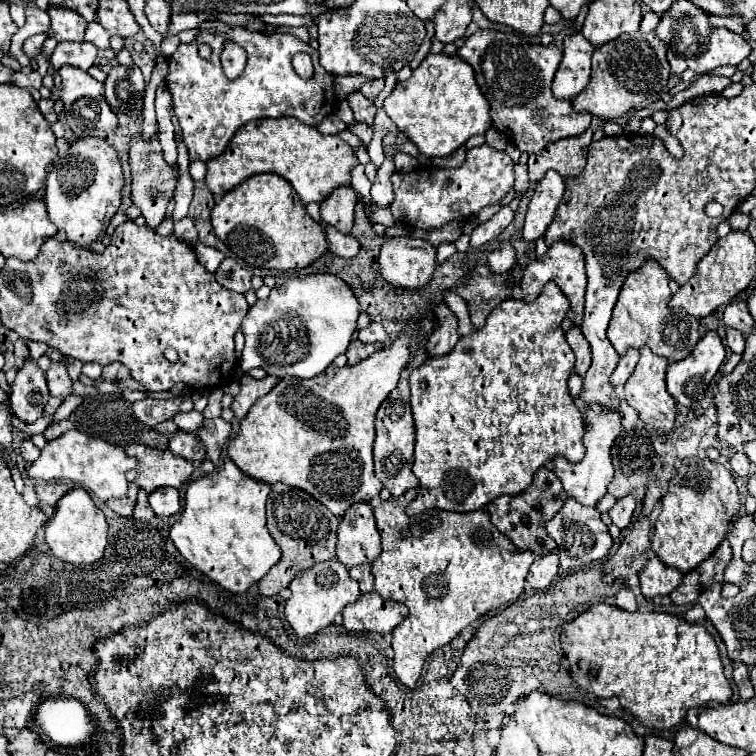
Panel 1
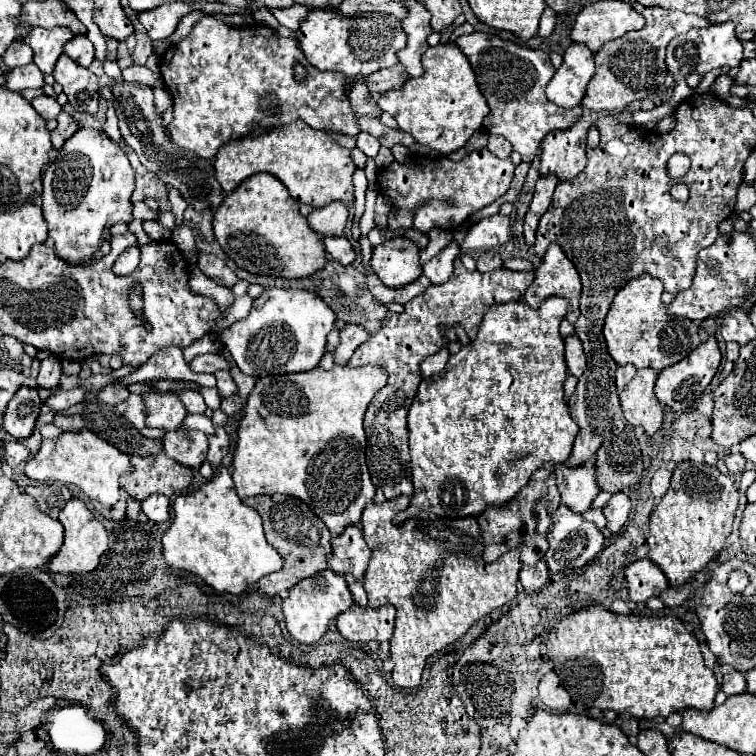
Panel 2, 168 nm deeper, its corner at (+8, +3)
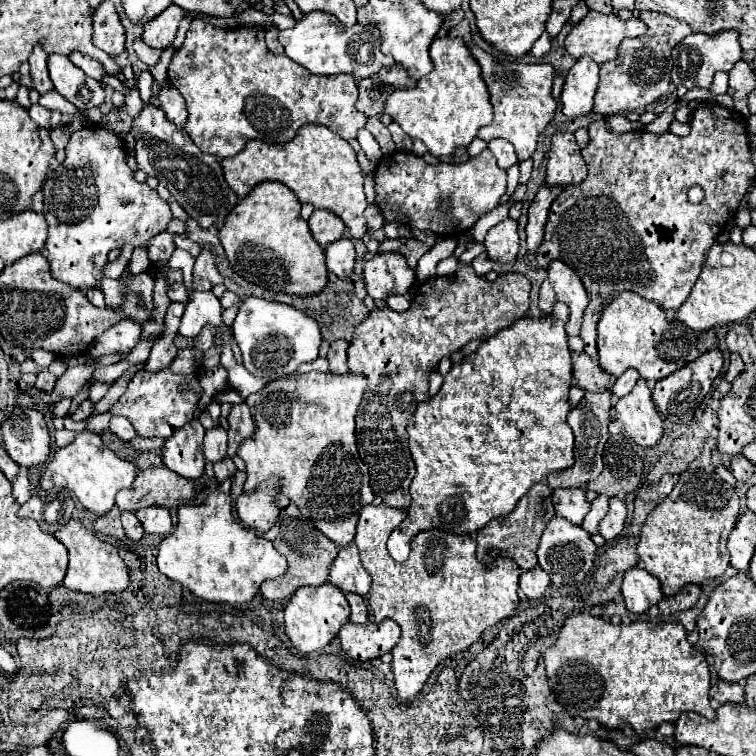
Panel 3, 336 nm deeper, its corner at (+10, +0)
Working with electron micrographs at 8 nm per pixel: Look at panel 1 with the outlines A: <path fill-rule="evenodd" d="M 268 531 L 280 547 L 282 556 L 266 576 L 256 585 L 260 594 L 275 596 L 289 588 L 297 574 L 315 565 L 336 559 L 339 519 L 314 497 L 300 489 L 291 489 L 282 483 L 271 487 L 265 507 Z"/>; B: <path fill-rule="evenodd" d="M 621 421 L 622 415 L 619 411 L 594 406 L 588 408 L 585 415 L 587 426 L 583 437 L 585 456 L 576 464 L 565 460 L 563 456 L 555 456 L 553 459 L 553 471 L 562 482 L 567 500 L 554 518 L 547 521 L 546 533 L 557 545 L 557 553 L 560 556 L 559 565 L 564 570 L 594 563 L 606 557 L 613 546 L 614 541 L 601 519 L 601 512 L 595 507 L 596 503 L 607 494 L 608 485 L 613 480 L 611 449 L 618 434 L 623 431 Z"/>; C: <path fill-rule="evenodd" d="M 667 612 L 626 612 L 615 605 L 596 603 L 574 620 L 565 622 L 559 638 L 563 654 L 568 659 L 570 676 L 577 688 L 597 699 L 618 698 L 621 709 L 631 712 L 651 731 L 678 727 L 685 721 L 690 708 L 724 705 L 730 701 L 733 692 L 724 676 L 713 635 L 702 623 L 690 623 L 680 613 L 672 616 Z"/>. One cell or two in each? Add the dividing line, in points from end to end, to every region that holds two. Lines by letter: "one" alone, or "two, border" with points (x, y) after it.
A: one
B: two, border (567, 497), (572, 497), (583, 505), (594, 507)
C: one

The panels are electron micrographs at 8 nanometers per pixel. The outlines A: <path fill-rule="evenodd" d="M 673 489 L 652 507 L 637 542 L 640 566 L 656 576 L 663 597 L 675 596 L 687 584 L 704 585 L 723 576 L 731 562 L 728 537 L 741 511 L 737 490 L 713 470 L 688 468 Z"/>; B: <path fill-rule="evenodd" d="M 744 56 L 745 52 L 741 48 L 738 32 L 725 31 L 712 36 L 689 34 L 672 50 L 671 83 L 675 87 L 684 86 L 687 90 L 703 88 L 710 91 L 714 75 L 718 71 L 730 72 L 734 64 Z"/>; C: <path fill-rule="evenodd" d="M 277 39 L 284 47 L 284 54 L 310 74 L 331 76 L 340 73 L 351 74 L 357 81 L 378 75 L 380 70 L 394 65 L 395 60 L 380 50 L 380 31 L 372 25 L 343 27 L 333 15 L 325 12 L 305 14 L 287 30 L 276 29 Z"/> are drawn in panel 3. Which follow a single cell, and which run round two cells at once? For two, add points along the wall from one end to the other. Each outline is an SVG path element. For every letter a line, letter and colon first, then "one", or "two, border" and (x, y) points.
A: one
B: one
C: one

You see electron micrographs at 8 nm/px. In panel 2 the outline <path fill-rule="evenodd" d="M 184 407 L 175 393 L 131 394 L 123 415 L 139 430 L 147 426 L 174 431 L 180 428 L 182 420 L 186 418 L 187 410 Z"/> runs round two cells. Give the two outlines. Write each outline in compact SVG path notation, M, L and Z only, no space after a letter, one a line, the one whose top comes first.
M151 392L143 395L143 399L146 405L147 427L163 428L167 431L180 428L182 420L186 418L187 410L177 394Z
M131 394L130 397L127 398L127 408L123 415L128 418L128 422L132 423L136 429L144 429L144 427L147 426L147 412L143 395Z

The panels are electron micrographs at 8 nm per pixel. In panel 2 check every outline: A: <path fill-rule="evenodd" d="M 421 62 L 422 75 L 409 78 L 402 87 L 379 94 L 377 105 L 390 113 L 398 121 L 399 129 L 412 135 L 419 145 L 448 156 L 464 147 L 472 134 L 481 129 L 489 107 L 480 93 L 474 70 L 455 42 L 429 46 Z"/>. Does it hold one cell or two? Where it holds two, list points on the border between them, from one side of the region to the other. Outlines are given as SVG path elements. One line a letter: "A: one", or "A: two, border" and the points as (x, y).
A: one

